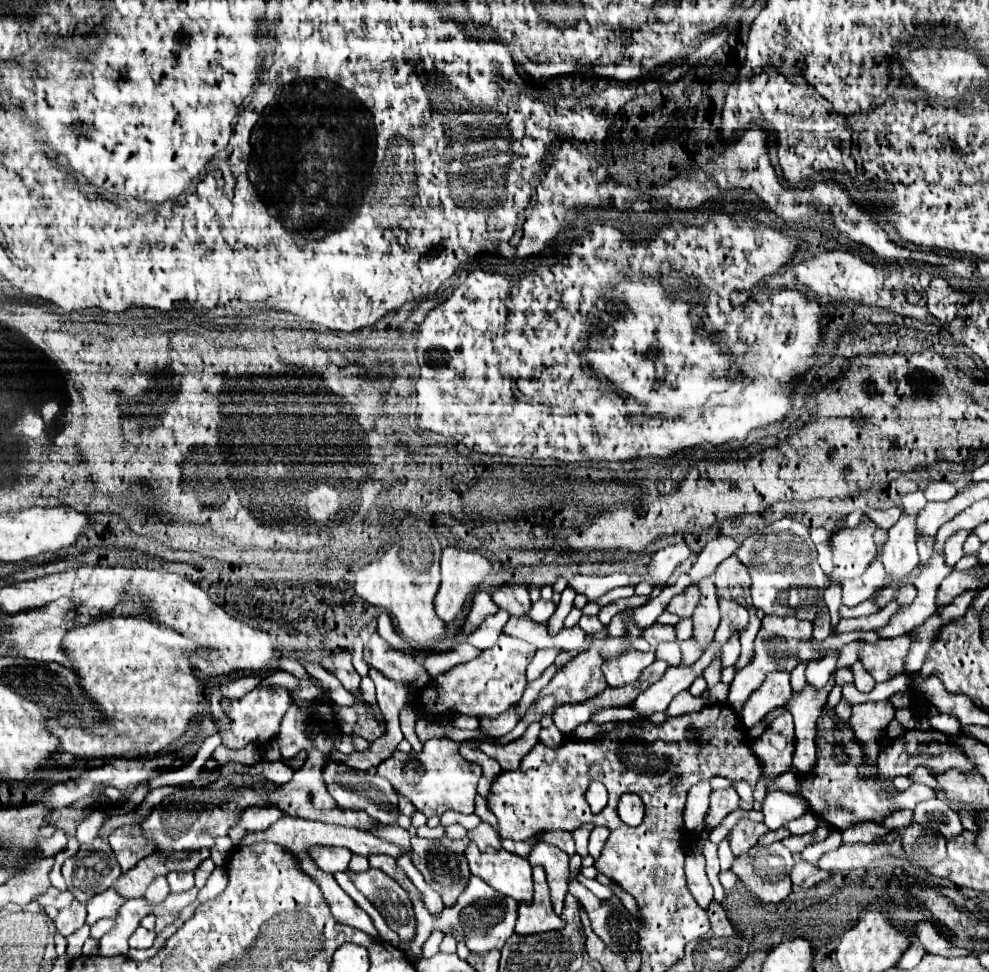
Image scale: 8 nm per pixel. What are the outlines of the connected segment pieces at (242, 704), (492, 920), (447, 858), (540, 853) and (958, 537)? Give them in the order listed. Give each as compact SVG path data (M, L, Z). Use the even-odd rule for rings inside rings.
M262 684L262 688L254 688L242 700L232 702L232 708L228 712L228 716L232 720L232 728L222 734L222 742L228 748L242 748L248 742L258 744L258 740L260 740L260 744L266 744L272 736L276 736L280 720L288 710L288 704L290 704L288 692L282 686L274 686L274 690L270 690L268 684Z
M376 854L376 856L368 856L368 862L372 868L378 868L382 872L386 872L390 878L394 878L410 896L412 904L414 904L414 910L416 910L416 920L418 920L418 930L416 930L416 940L412 942L414 946L422 946L424 940L430 936L430 932L434 930L440 930L444 934L450 934L454 936L458 942L464 942L468 946L470 952L476 952L476 954L484 954L484 952L490 952L490 950L500 950L502 944L506 944L506 940L514 934L514 924L516 924L516 910L518 910L518 904L508 898L508 896L502 896L500 892L496 892L494 888L490 888L488 884L484 884L480 878L472 876L466 890L460 894L458 902L452 904L452 906L444 906L442 912L438 914L432 914L426 904L424 904L424 898L420 894L420 890L412 884L412 880L396 866L396 860L392 856L386 856L386 854Z
M412 838L412 860L416 868L422 872L428 886L438 886L438 892L446 896L448 892L456 898L464 886L466 878L470 876L464 850L470 844L468 838L464 840L426 840L426 838Z
M536 842L528 860L532 866L544 868L554 912L560 914L562 906L564 906L564 894L568 892L568 876L570 876L568 860L570 860L570 856L546 842Z
M958 532L958 534L954 534L954 536L946 542L946 548L944 548L944 560L946 560L948 566L954 566L954 564L964 556L962 544L964 544L966 536L968 536L968 532Z

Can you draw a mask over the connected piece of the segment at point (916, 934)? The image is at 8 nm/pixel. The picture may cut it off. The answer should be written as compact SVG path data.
M918 922L918 924L914 924L912 938L918 940L932 954L942 954L942 956L966 956L966 954L970 954L970 950L958 948L952 942L948 942L946 938L942 938L938 934L938 930L930 922Z

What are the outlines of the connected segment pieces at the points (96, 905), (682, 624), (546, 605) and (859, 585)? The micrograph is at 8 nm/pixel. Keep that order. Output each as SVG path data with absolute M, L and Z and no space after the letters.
M108 888L106 892L94 896L94 900L88 902L88 918L86 918L86 922L92 924L92 922L98 922L100 918L114 916L122 904L124 904L122 896L118 896L112 888Z
M680 618L676 624L676 634L678 634L678 640L688 640L694 634L692 618Z
M539 599L532 604L529 612L529 618L537 623L546 623L555 611L555 604L552 600L544 602Z
M874 560L862 576L840 582L840 586L844 590L844 604L848 608L854 608L860 602L870 600L874 596L874 592L882 586L882 582L886 582L886 578L888 578L888 572L882 568L880 562Z

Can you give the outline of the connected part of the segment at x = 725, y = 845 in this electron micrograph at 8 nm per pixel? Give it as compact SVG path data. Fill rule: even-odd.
M725 838L718 845L718 856L719 856L721 871L729 870L735 860L735 857L731 851L730 842L728 838Z

